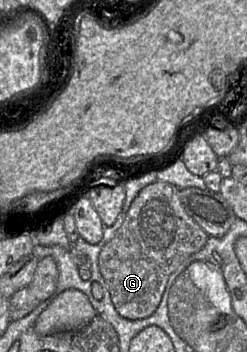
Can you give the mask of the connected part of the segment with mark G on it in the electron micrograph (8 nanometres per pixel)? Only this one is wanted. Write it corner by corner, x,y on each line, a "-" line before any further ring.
159,180
144,187
131,203
121,227
99,254
99,269
109,287
113,305
116,311
127,319
144,319
151,316
161,303
170,275
200,251
209,238
184,210
179,190
171,183

